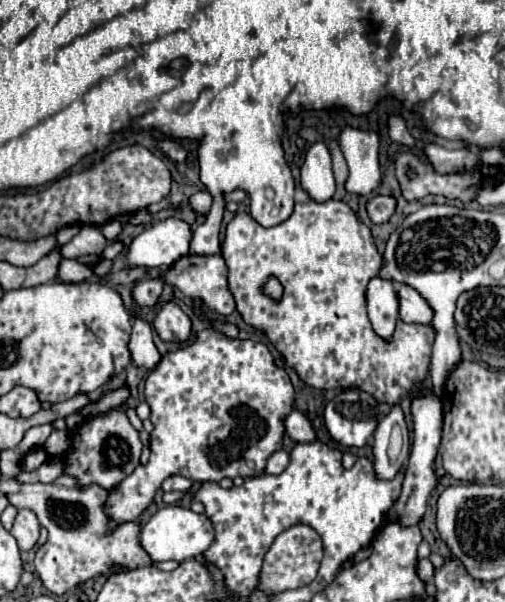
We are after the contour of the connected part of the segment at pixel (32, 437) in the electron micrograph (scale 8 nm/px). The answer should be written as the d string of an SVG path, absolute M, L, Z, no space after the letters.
M45 423L45 425L31 427L31 429L25 433L25 437L23 437L21 445L19 445L21 455L29 453L31 449L39 449L39 447L45 443L45 439L49 437L49 433L51 433L51 431L53 431L53 423Z

